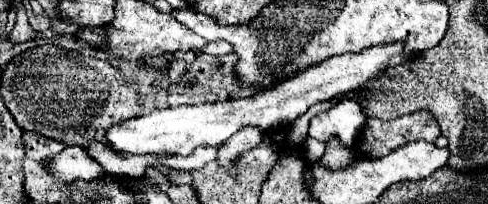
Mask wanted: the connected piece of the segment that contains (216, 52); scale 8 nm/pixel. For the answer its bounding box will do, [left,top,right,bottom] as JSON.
[193,40,233,56]

